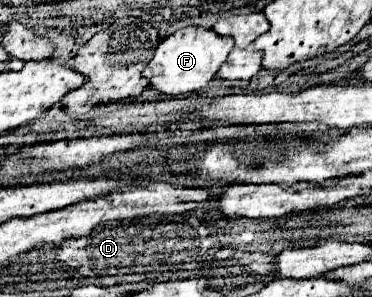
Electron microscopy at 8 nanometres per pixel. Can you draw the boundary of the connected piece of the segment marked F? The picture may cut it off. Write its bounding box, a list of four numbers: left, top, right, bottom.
[143,27,233,97]

